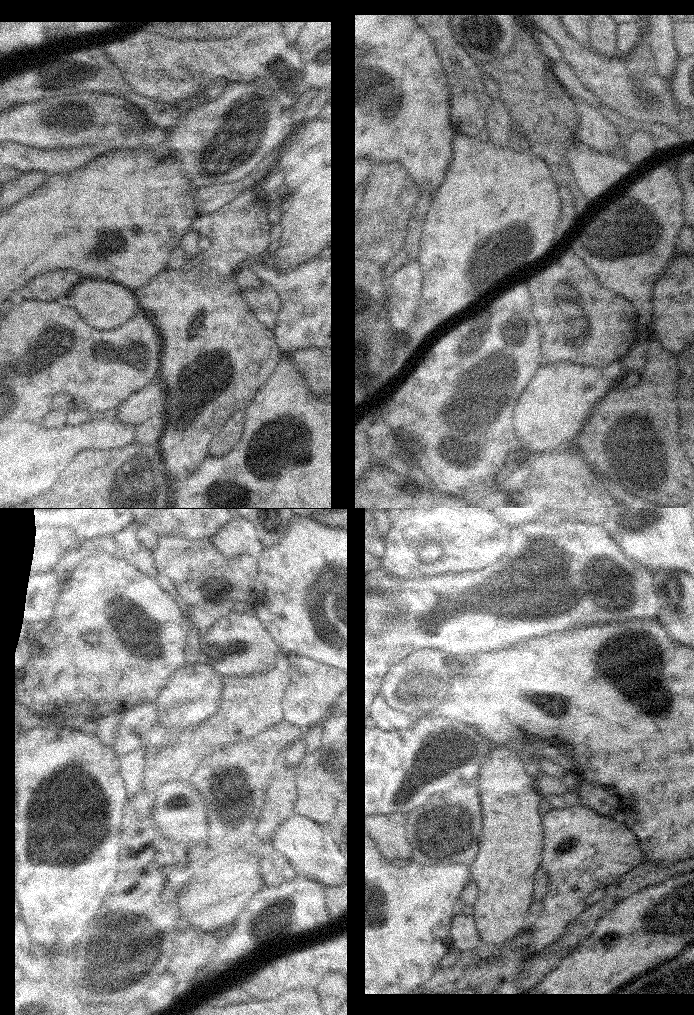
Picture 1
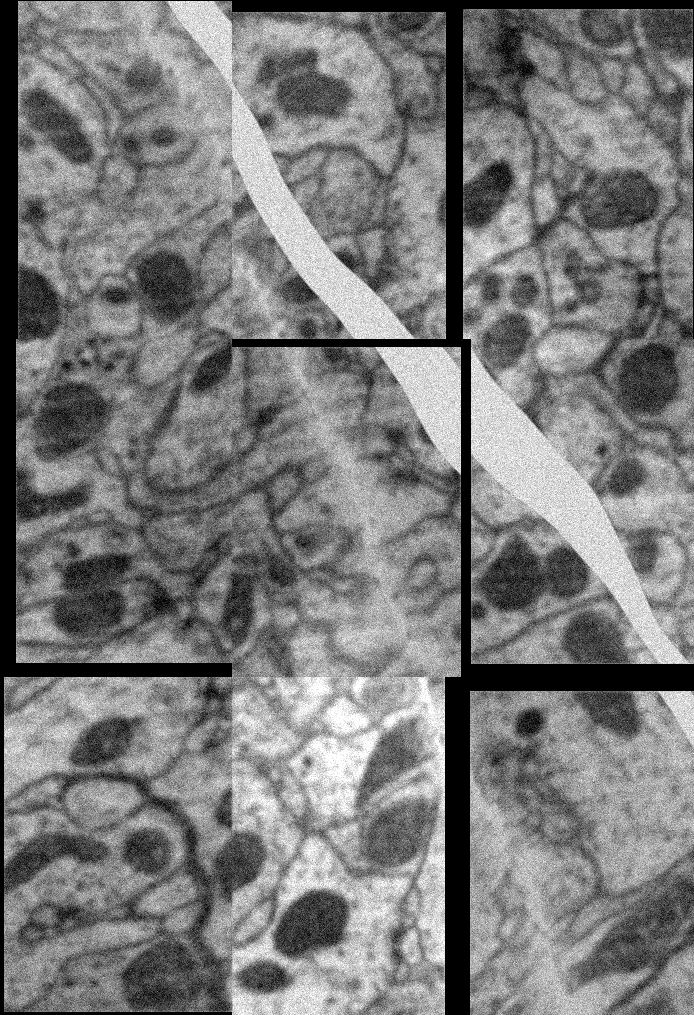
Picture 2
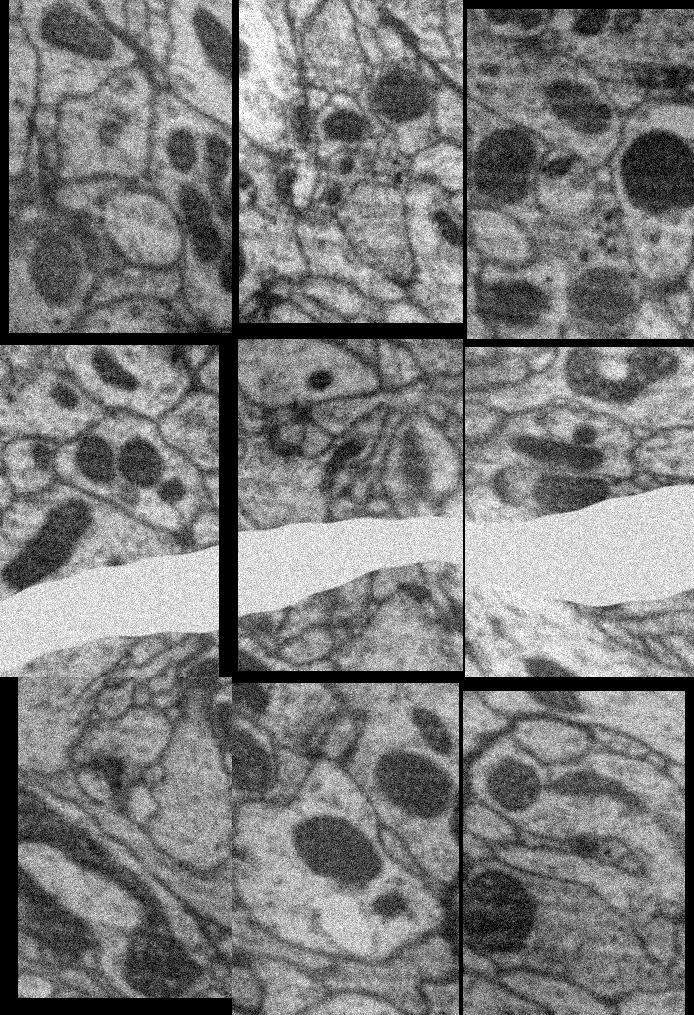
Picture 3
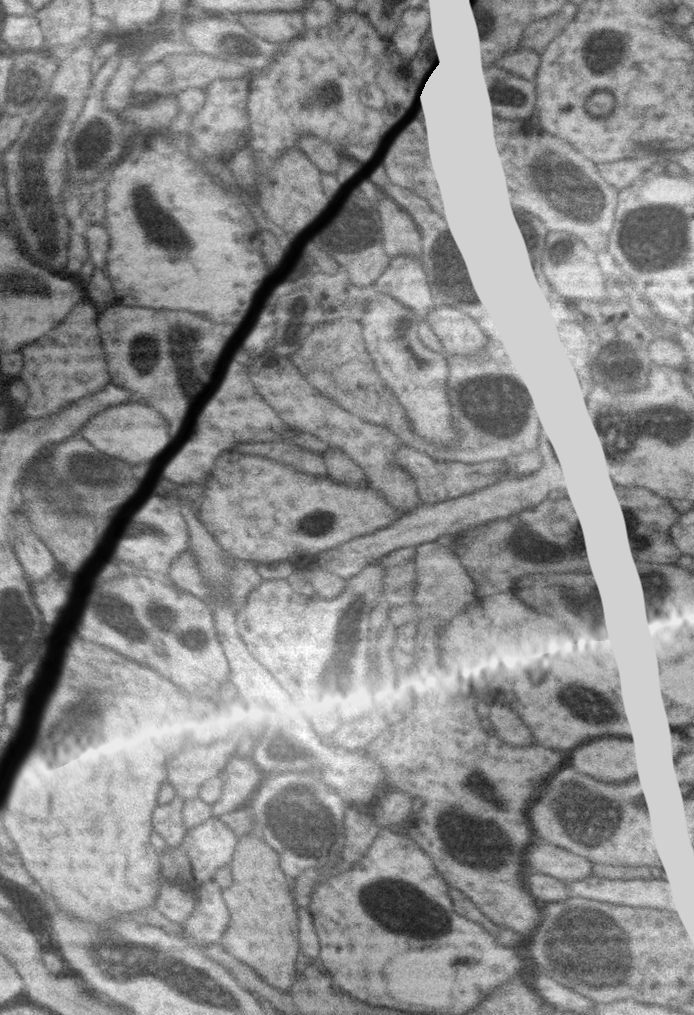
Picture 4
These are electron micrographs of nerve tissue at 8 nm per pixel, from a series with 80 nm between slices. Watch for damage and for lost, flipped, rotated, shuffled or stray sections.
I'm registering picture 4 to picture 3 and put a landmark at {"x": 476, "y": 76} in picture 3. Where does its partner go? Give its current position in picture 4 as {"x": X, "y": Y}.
{"x": 415, "y": 175}

